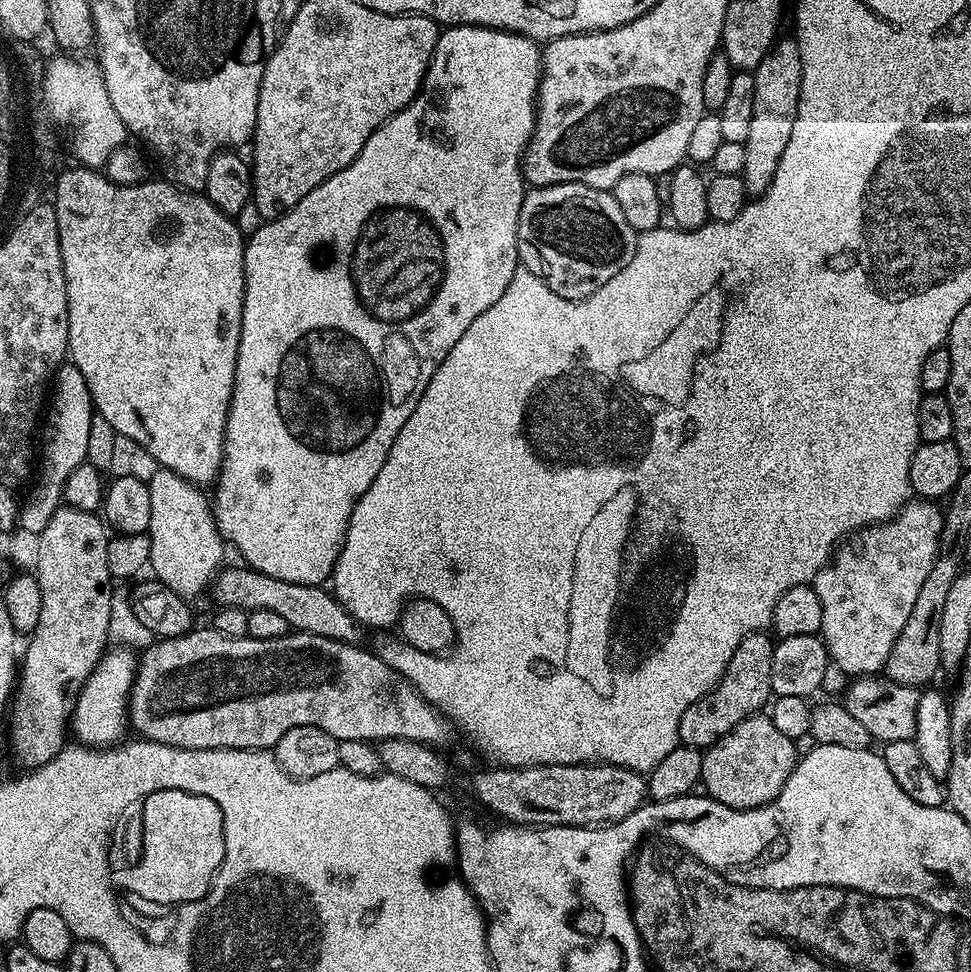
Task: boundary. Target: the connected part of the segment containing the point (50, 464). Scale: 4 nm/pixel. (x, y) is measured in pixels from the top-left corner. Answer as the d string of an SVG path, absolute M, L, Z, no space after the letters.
M70 362L61 364L60 369L56 371L54 377L54 387L50 392L50 403L46 408L46 420L48 416L48 433L44 436L44 453L38 456L38 475L35 477L36 485L28 492L28 497L23 497L20 506L19 527L25 528L31 534L38 534L46 530L46 522L50 522L56 509L61 507L64 499L64 483L74 470L78 470L80 464L85 463L87 458L87 447L89 445L90 424L94 415L90 390L86 386L86 378L82 378L82 370Z

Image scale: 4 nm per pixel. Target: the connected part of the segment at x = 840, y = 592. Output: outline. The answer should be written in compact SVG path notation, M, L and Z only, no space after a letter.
M913 499L892 519L851 533L833 551L832 559L816 576L814 587L818 602L822 602L819 635L828 648L829 661L849 678L871 676L883 669L898 634L902 634L902 626L906 626L906 618L910 618L910 610L914 610L922 582L926 582L926 574L930 574L930 566L934 566L943 522L944 514L939 503Z

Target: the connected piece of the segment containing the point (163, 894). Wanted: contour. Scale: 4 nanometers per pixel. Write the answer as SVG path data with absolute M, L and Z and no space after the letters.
M162 792L146 806L146 856L140 868L113 878L120 884L154 900L182 900L202 894L206 880L222 856L225 842L224 819L206 796Z

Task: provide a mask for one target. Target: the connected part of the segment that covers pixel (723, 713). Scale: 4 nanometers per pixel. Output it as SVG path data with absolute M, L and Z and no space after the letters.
M767 631L751 632L749 636L742 638L720 681L706 695L698 698L698 702L694 702L694 706L690 706L686 714L682 714L678 722L680 744L699 750L709 748L711 744L718 742L718 738L730 734L730 730L734 730L738 722L757 715L763 709L760 707L764 703L765 707L773 695L770 686L770 662L773 658L774 640Z

